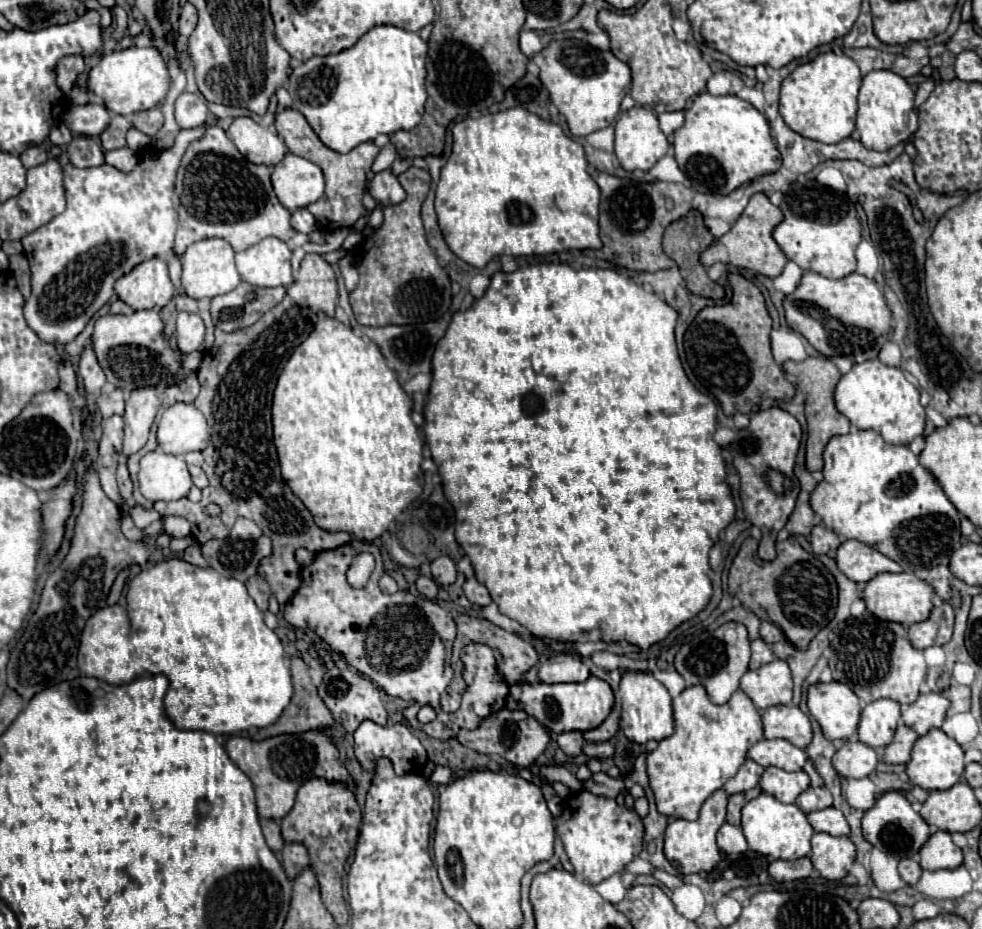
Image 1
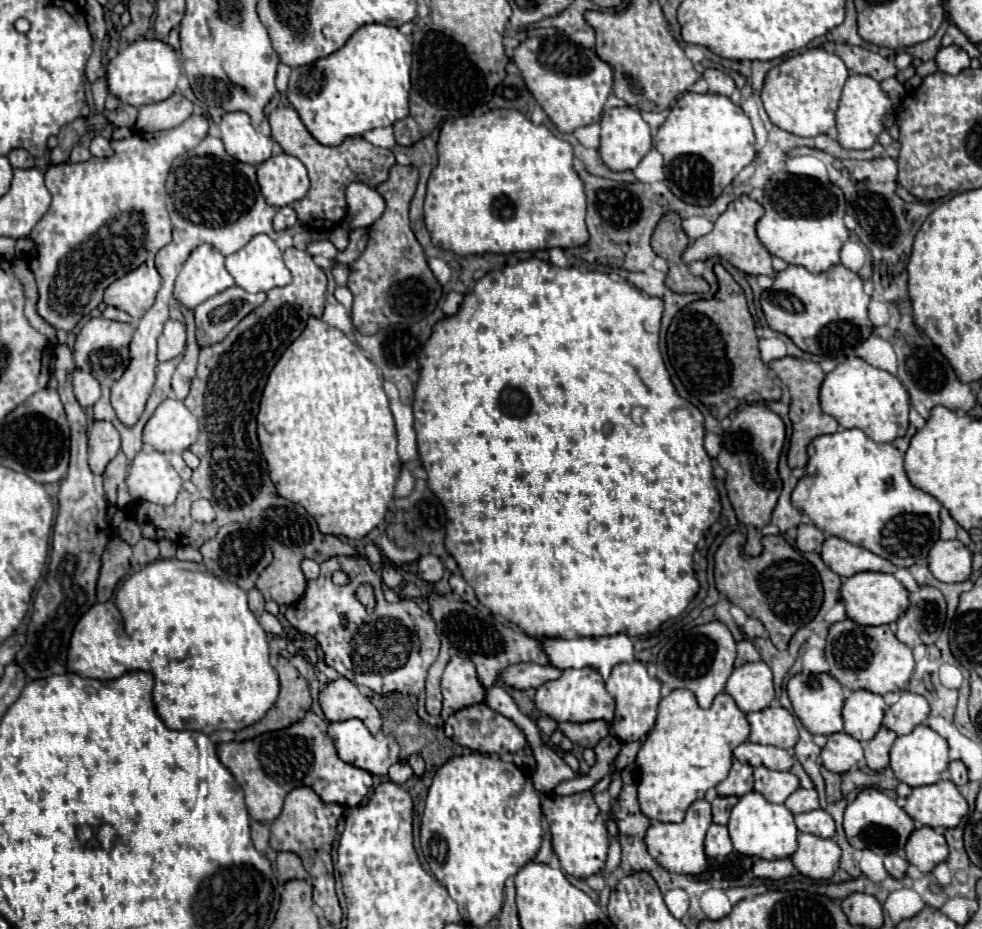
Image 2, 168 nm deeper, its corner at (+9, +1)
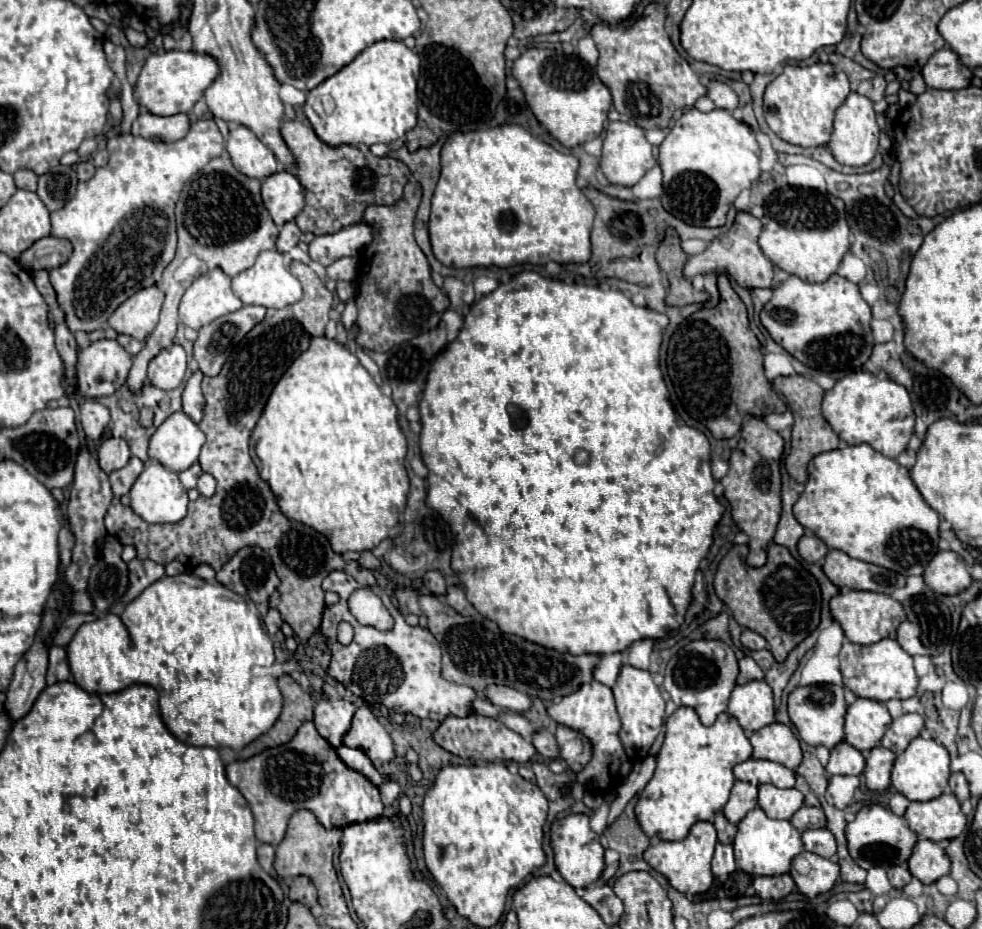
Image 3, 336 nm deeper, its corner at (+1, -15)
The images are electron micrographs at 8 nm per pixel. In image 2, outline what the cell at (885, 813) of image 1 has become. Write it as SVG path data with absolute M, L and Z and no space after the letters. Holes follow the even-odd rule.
M865 788L847 806L843 828L845 828L847 840L853 848L861 848L861 850L867 848L867 850L877 852L879 856L885 856L891 852L903 854L903 848L907 844L907 838L915 830L915 824L913 824L911 816L903 808L899 808L889 794L875 790L875 788Z

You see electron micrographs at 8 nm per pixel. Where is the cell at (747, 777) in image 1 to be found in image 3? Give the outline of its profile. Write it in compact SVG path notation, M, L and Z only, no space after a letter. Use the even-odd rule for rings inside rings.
M737 780L733 790L731 790L731 796L729 796L729 802L725 804L723 808L723 814L729 822L733 824L739 824L741 818L753 810L757 806L757 788L747 784L747 782L741 782Z

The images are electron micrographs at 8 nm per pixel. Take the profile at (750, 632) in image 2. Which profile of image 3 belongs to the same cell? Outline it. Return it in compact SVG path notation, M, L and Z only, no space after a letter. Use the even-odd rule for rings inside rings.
M743 630L743 632L741 632L741 644L743 644L747 650L763 650L763 648L767 648L765 638L759 636L759 634L753 632L753 630Z

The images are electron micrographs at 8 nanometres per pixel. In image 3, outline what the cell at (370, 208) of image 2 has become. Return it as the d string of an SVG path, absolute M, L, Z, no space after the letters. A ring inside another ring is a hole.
M365 222L353 224L337 234L315 236L315 240L309 244L309 256L319 264L329 266L343 256L357 256L361 248L365 248L373 238L375 232L371 226L367 226Z

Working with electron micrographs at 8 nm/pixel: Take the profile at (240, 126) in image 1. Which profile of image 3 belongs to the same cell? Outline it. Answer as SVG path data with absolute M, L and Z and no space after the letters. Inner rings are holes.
M237 126L229 132L225 142L227 152L231 154L233 166L251 178L267 178L277 172L275 154L245 126Z

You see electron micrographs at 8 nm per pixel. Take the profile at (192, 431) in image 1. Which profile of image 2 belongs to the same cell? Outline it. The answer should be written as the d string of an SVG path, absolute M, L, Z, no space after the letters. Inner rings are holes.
M167 398L145 424L143 440L163 454L181 454L199 436L199 420L181 400Z

